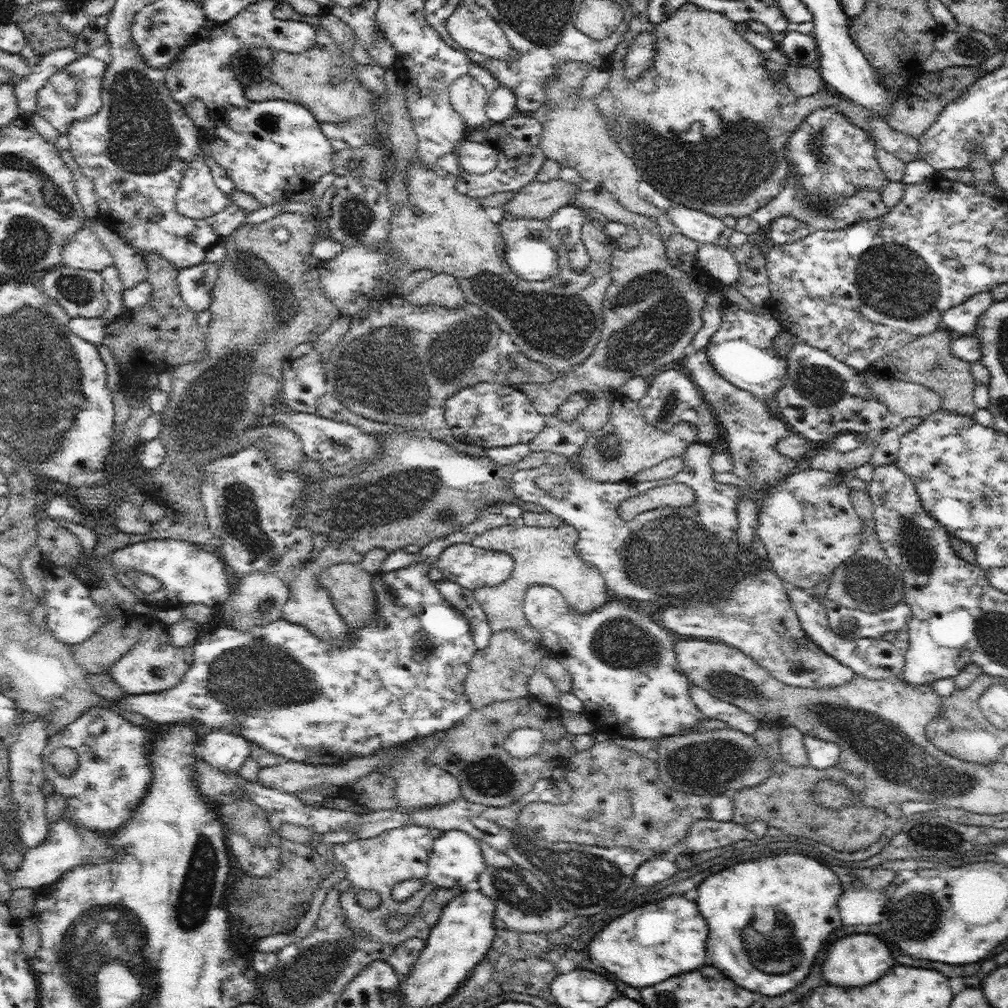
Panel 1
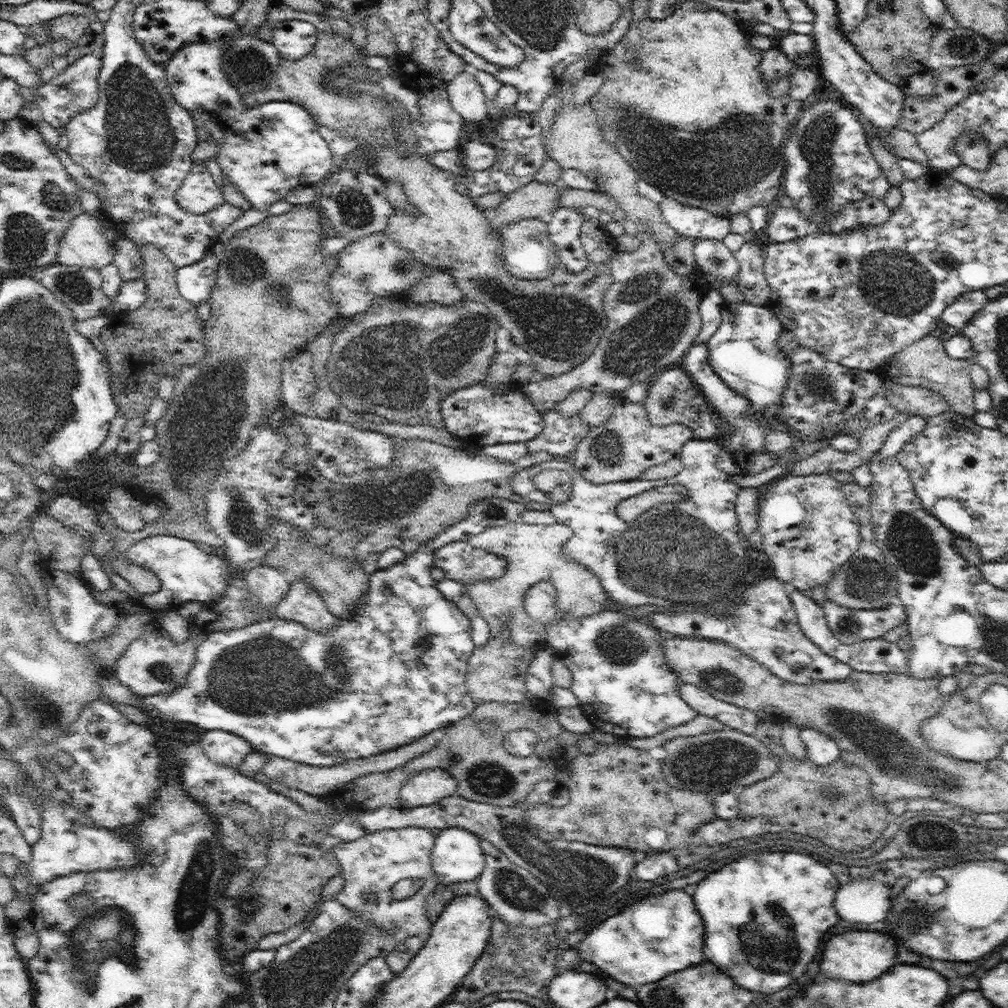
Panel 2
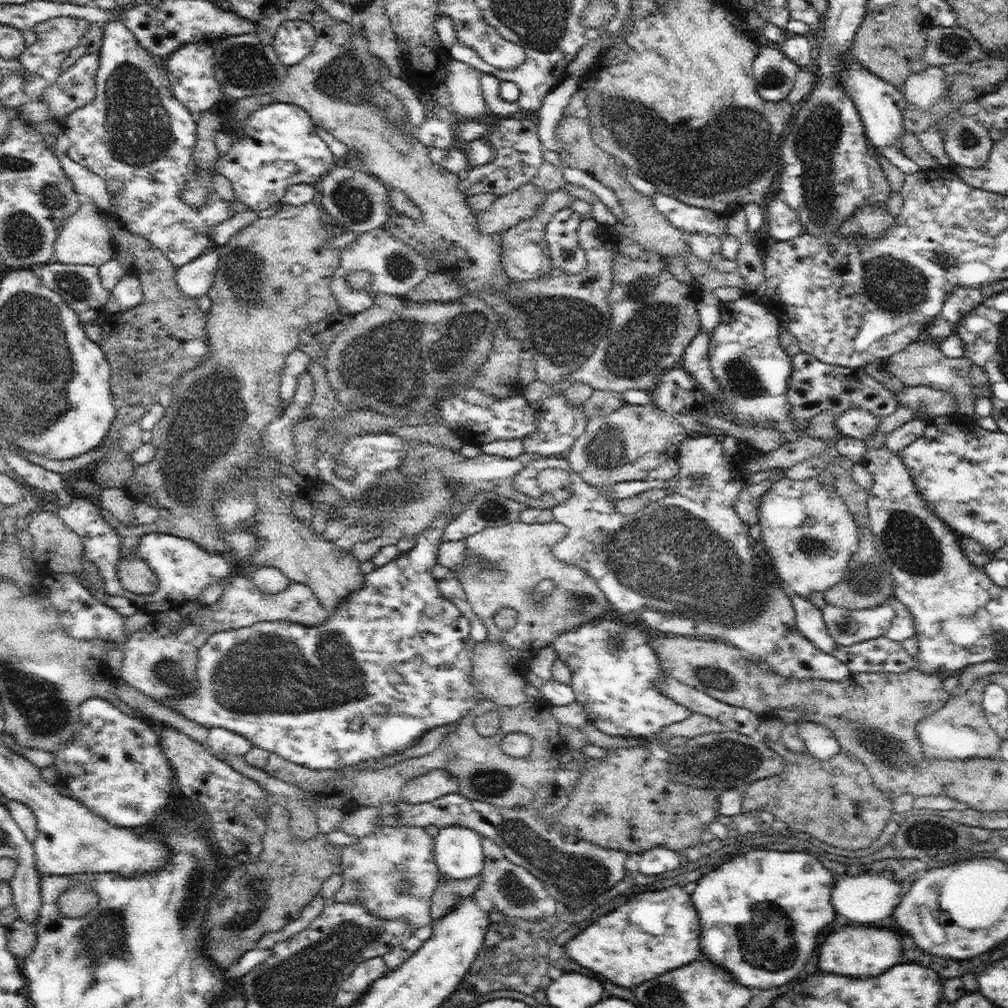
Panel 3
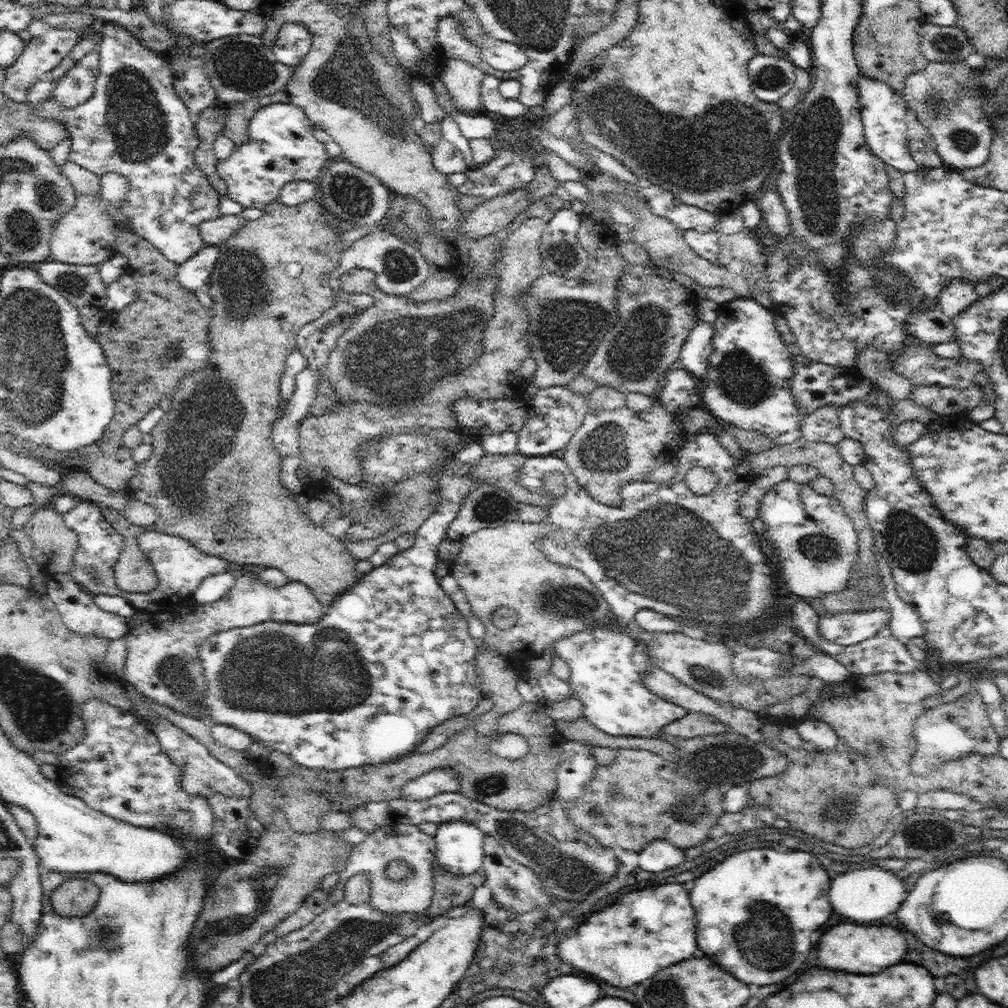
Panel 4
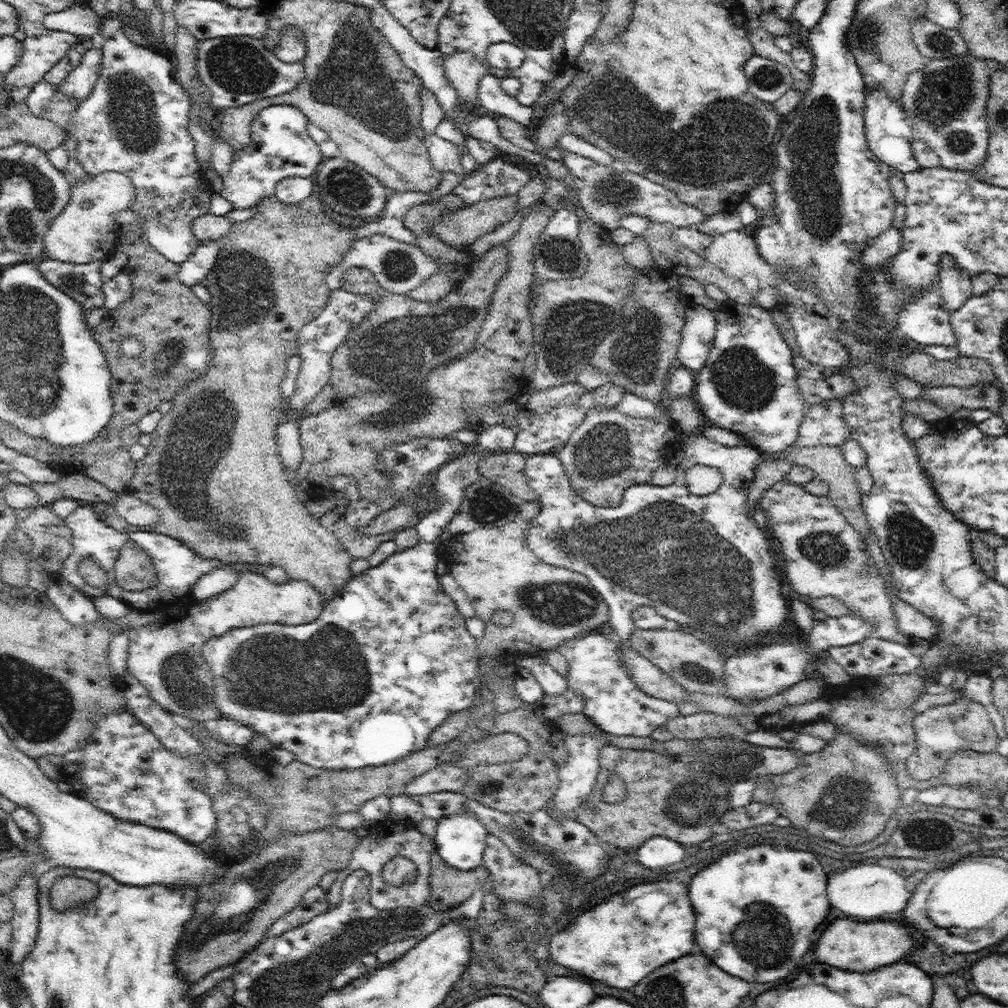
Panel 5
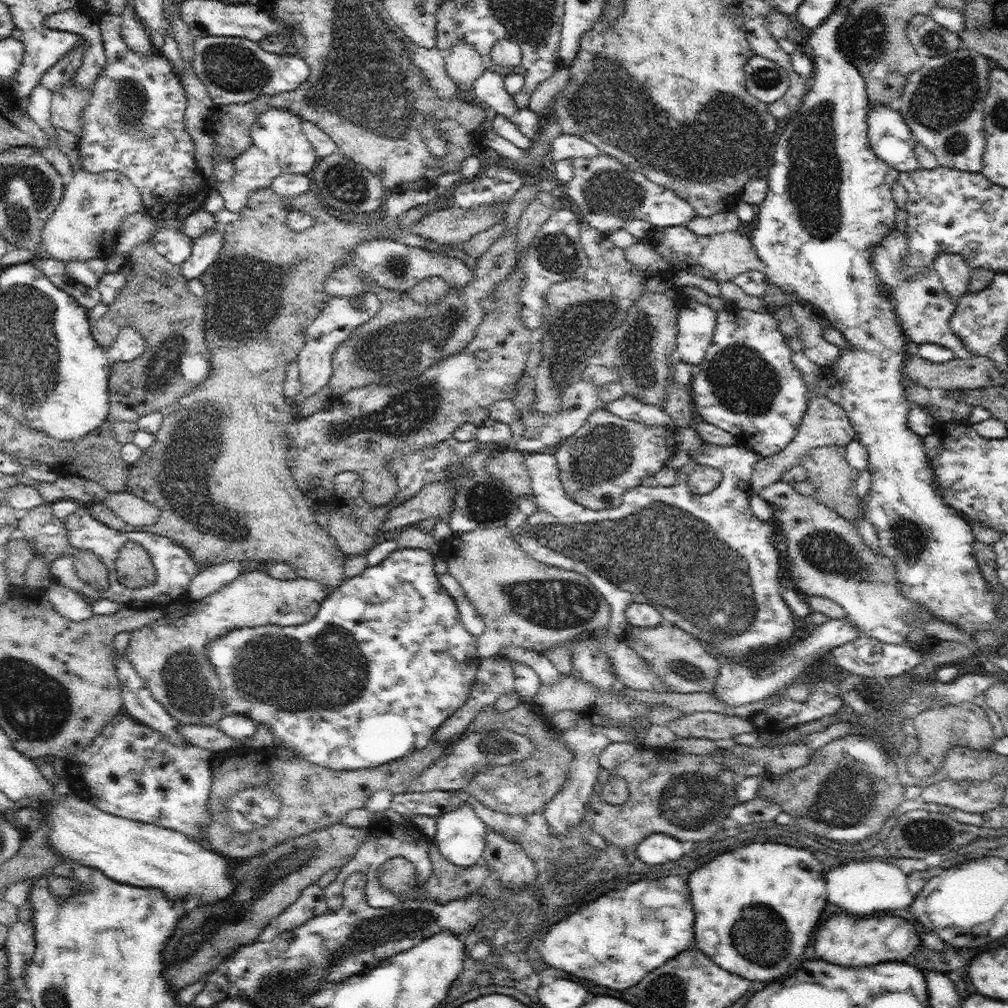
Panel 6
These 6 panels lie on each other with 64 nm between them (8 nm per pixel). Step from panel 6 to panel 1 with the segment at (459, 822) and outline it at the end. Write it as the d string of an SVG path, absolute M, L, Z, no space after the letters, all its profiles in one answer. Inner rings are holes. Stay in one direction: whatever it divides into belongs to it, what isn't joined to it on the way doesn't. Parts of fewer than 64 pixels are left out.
M461 830L443 831L440 837L434 839L429 855L427 879L434 883L437 889L462 889L454 888L454 886L466 886L468 882L478 880L485 866L482 849L477 838Z

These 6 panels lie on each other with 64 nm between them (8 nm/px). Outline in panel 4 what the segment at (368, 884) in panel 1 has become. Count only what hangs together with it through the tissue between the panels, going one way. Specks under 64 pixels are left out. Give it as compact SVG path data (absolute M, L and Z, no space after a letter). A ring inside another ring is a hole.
M394 822L394 826L388 823L368 833L363 842L350 849L350 853L345 858L344 870L339 872L340 879L332 892L328 894L331 904L342 901L346 896L350 878L364 873L370 881L369 903L372 907L384 913L413 912L422 917L431 918L428 907L431 905L435 889L433 864L436 858L436 843L433 836L425 834L412 823ZM394 859L404 860L412 867L410 876L402 880L390 880L386 876L386 867Z

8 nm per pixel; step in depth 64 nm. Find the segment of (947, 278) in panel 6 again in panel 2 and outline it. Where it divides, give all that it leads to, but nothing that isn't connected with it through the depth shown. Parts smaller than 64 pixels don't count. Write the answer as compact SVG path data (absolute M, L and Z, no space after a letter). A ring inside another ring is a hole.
M964 291L953 304L945 308L939 323L962 330L966 324L969 324L970 318L988 302L984 291Z

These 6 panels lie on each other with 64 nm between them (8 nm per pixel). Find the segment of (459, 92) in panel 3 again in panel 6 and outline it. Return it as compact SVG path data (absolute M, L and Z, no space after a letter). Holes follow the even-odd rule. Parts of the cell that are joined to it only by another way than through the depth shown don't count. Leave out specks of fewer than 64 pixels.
M459 42L445 54L445 70L456 82L458 90L472 96L474 81L485 71L482 55L472 44Z

